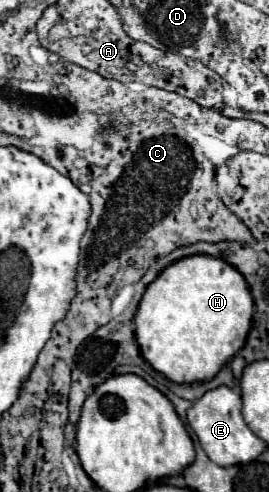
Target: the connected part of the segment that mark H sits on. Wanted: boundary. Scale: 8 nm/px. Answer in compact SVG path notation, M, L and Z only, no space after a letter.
M191 256L167 266L155 282L151 282L141 298L139 310L135 314L135 338L141 348L143 358L163 376L177 384L193 384L211 380L225 364L235 356L247 338L253 316L253 298L247 290L247 282L239 270L221 258L211 256Z

